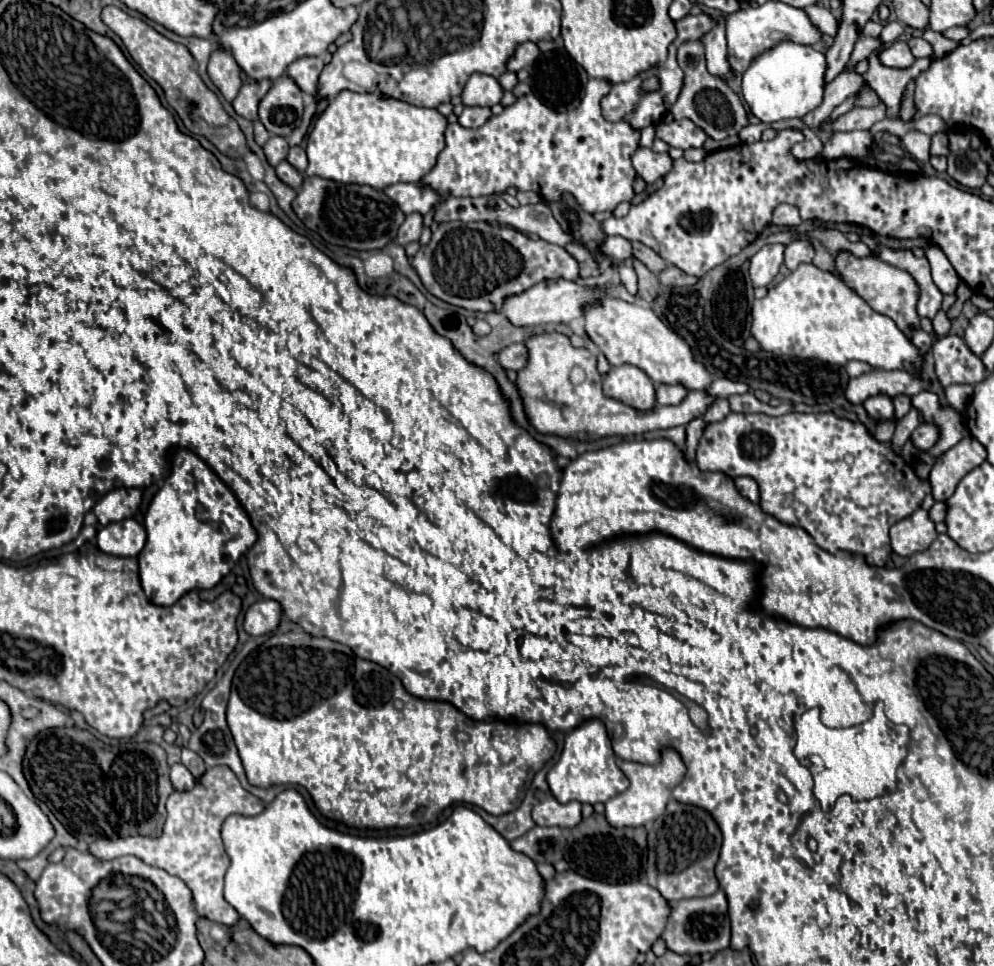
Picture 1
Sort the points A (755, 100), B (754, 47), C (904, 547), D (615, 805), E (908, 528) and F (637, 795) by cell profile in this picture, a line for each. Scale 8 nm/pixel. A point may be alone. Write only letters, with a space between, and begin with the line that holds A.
A
B
C E
D F

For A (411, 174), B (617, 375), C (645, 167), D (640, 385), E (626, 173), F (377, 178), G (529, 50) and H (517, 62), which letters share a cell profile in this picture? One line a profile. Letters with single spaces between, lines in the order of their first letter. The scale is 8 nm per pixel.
A F
B D
C
E
G H

